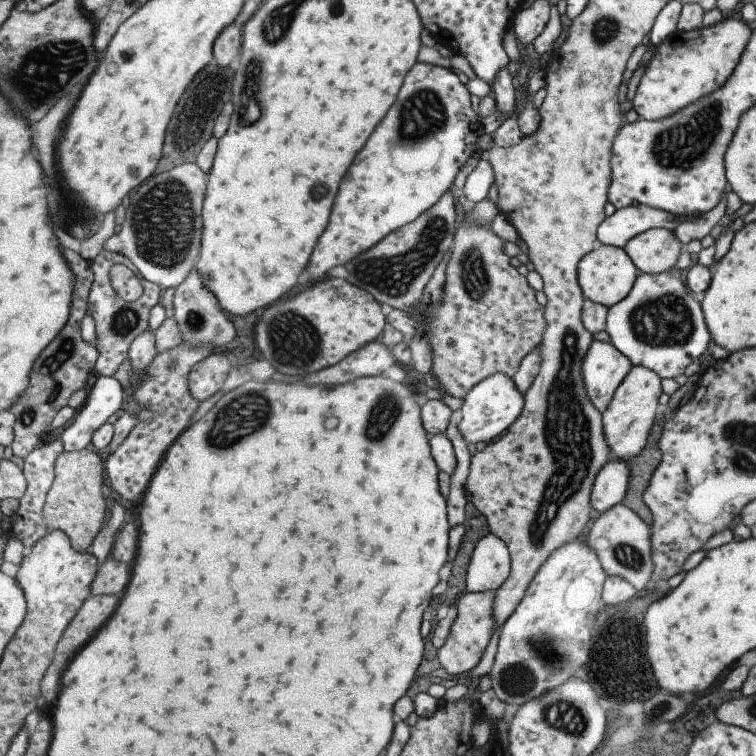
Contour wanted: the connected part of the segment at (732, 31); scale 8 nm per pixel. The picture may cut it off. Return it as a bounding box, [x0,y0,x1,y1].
[632,17,750,121]

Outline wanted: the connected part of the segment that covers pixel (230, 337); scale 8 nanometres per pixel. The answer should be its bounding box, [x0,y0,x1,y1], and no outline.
[175,266,237,351]

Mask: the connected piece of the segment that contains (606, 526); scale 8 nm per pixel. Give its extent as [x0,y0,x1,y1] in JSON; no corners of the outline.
[585,502,653,590]

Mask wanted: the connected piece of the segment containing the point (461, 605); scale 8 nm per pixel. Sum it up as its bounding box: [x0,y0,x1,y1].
[437,591,496,676]

